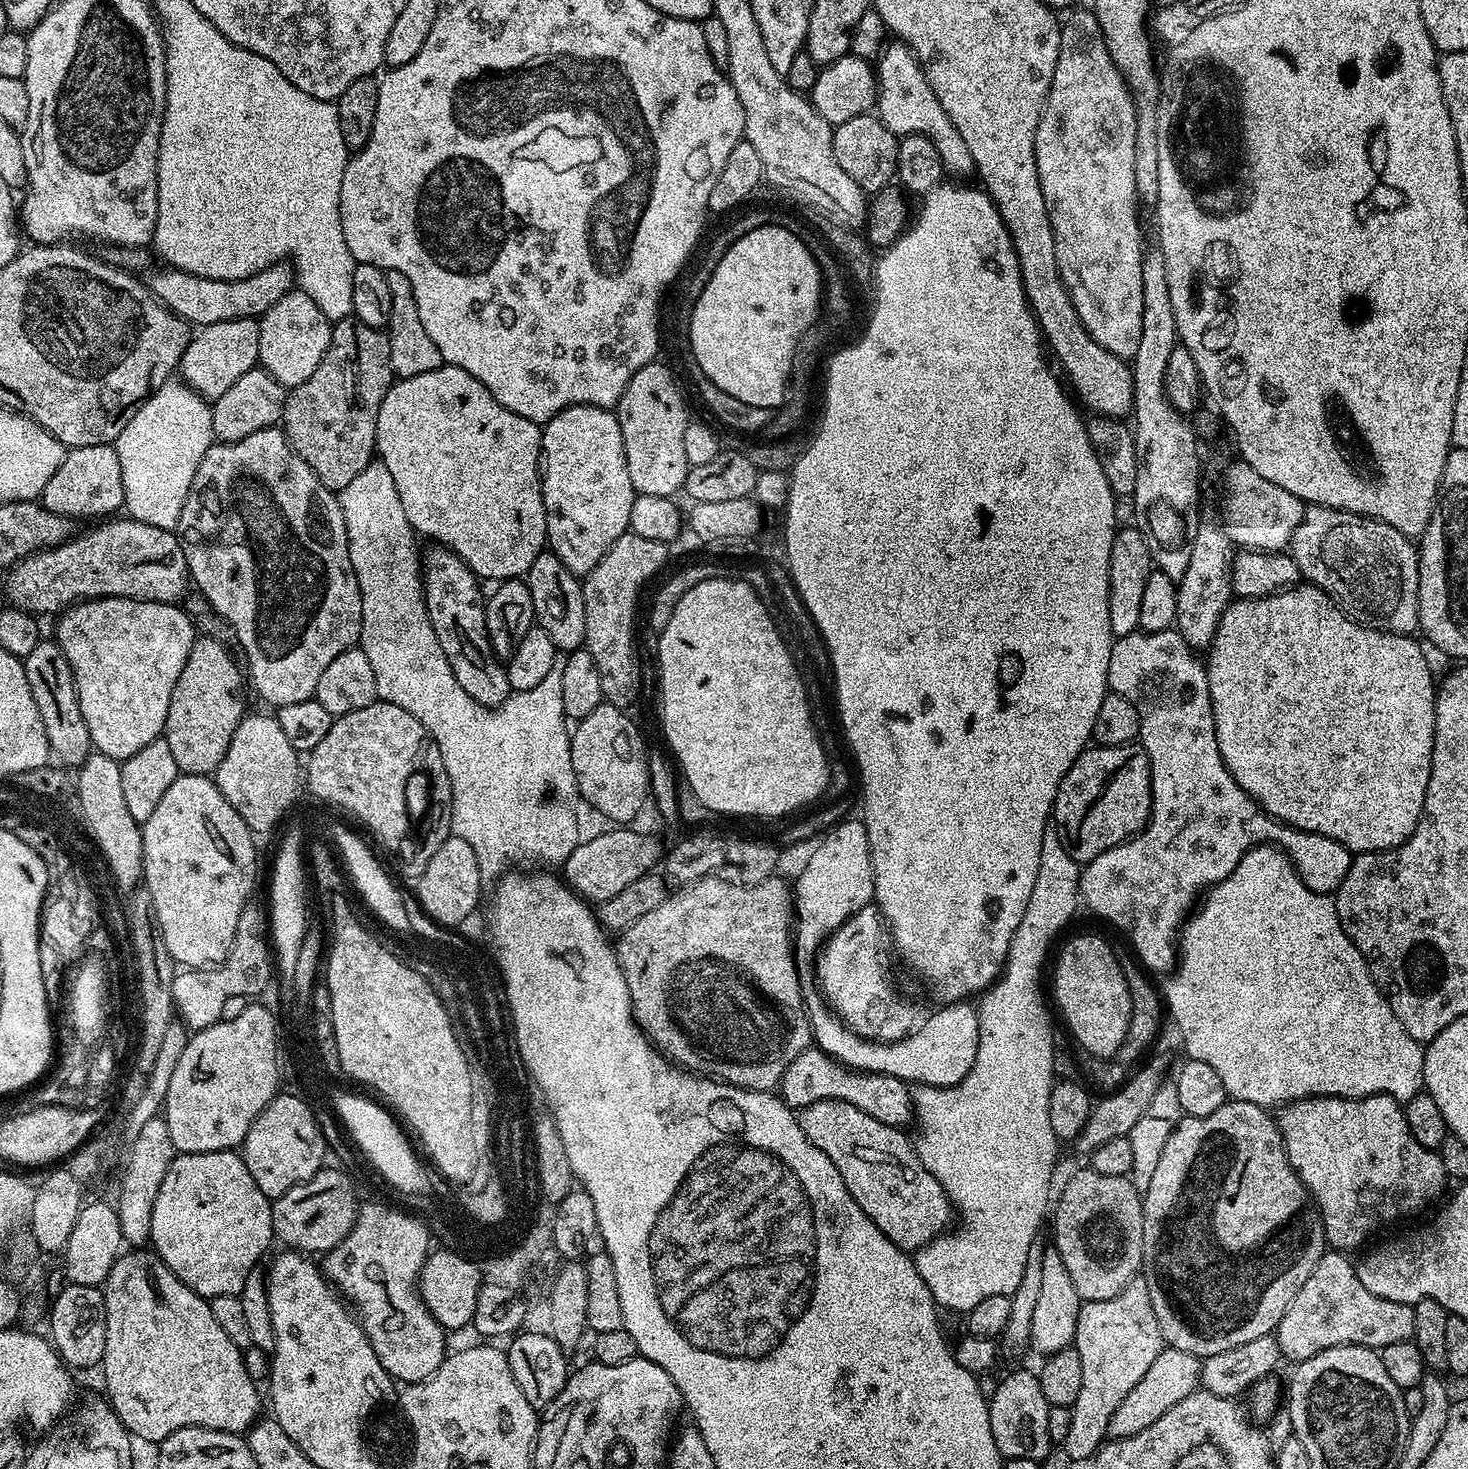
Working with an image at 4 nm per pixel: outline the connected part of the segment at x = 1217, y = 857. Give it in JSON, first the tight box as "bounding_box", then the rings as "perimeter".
{"bounding_box":[1079,630,1354,974],"perimeter":[[[1137,630],[1129,636],[1119,637],[1110,650],[1108,687],[1115,695],[1129,700],[1138,710],[1138,743],[1150,758],[1152,767],[1152,813],[1141,832],[1083,865],[1079,899],[1083,907],[1085,904],[1094,915],[1101,916],[1106,923],[1113,924],[1118,931],[1124,932],[1125,938],[1136,951],[1135,959],[1149,973],[1168,974],[1175,969],[1180,929],[1184,927],[1184,921],[1193,911],[1198,897],[1228,877],[1238,862],[1242,862],[1244,855],[1259,844],[1269,843],[1285,852],[1302,882],[1310,886],[1310,890],[1335,893],[1342,878],[1346,878],[1346,870],[1350,870],[1354,854],[1342,846],[1342,842],[1326,838],[1326,834],[1314,834],[1291,828],[1289,824],[1281,824],[1260,805],[1255,804],[1246,790],[1238,786],[1238,782],[1234,782],[1218,750],[1208,669],[1205,661],[1183,640],[1180,632]]]}

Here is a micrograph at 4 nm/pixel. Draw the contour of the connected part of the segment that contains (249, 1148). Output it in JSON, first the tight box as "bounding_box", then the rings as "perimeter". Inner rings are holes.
{"bounding_box":[242,1094,326,1198],"perimeter":[[[278,1094],[258,1114],[258,1118],[248,1127],[248,1133],[242,1145],[242,1155],[246,1170],[250,1170],[250,1178],[254,1178],[258,1190],[270,1198],[278,1197],[291,1187],[306,1183],[317,1171],[325,1167],[324,1152],[326,1156],[326,1145],[324,1135],[316,1121],[316,1113],[313,1105],[307,1099],[294,1096]]]}

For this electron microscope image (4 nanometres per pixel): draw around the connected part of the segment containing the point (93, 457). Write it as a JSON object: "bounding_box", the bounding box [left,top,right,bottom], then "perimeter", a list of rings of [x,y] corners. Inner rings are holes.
{"bounding_box":[42,444,124,518],"perimeter":[[[99,444],[98,446],[82,446],[81,448],[73,448],[65,451],[64,461],[62,466],[58,466],[58,470],[54,470],[54,475],[51,476],[50,482],[46,482],[44,491],[42,493],[42,503],[45,508],[53,510],[68,510],[64,508],[76,508],[76,512],[80,516],[100,516],[96,518],[108,518],[113,514],[119,513],[124,508],[124,491],[122,490],[122,465],[118,463],[118,454],[112,444]]]}

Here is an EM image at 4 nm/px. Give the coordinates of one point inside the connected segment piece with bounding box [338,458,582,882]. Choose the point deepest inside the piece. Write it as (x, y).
(514, 795)

